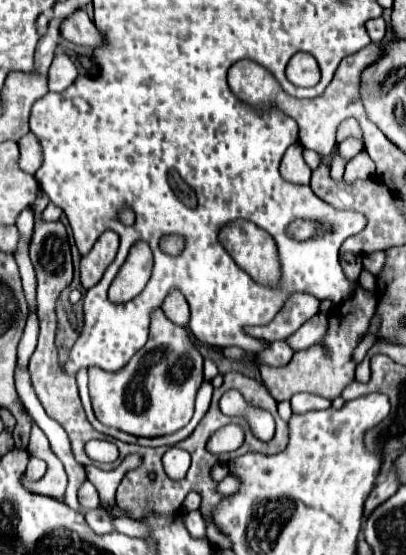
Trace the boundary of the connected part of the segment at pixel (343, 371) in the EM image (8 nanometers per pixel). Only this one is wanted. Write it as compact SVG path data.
M357 288L351 300L335 306L335 310L329 314L329 336L321 344L309 350L295 352L291 362L281 368L259 364L262 382L267 390L271 390L271 396L277 402L281 402L281 400L291 400L291 396L297 392L311 392L327 400L335 400L343 392L343 388L355 380L357 362L353 360L353 350L367 334L369 320L375 314L375 306L377 306L375 294L365 292L363 288Z

